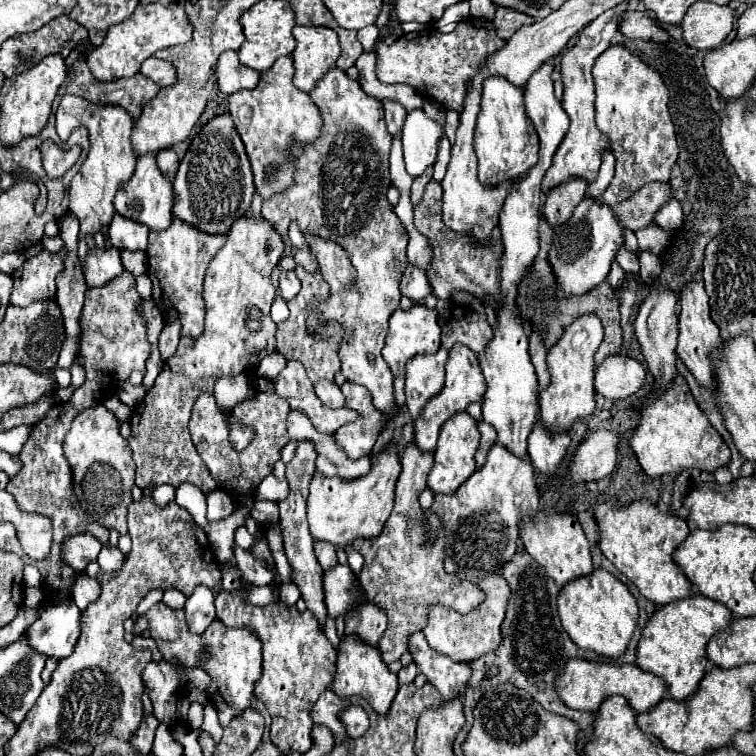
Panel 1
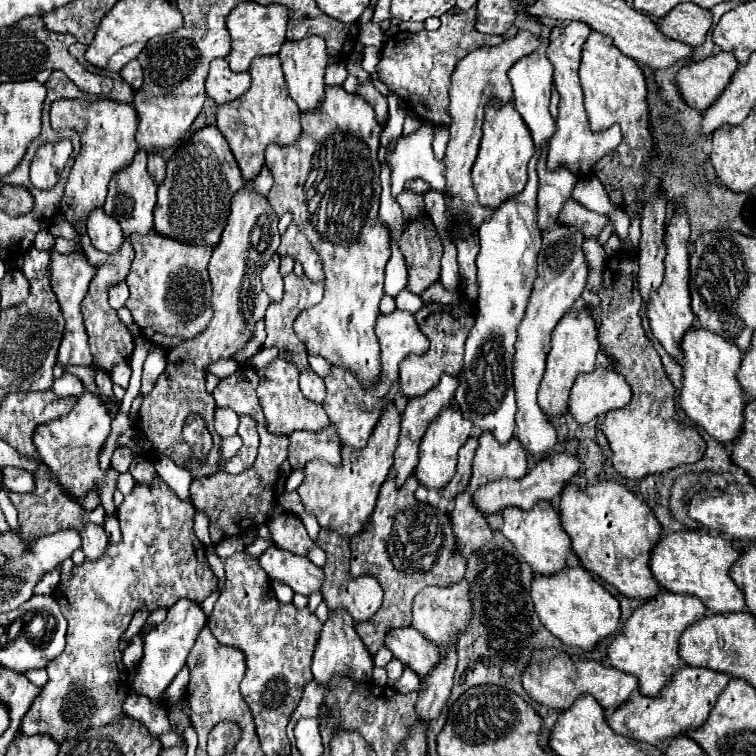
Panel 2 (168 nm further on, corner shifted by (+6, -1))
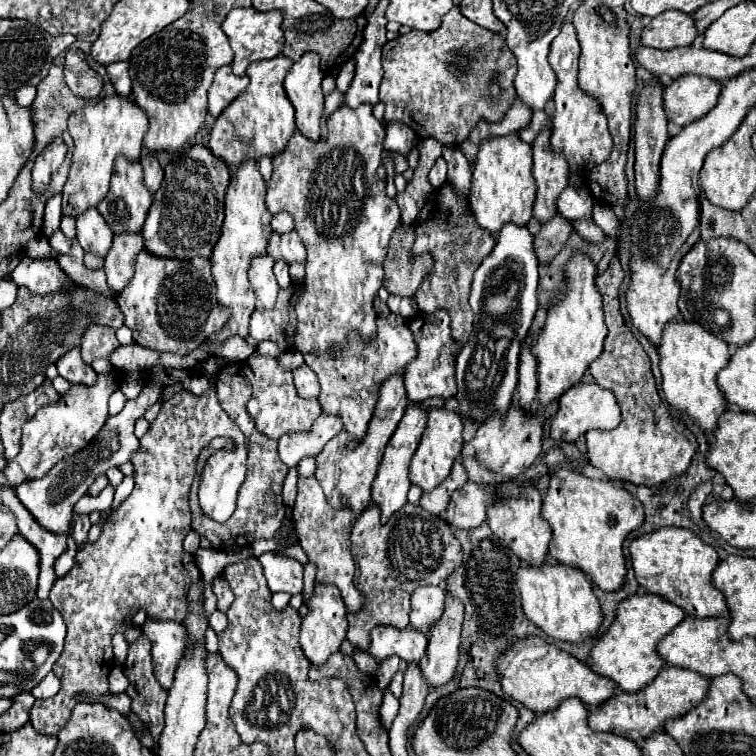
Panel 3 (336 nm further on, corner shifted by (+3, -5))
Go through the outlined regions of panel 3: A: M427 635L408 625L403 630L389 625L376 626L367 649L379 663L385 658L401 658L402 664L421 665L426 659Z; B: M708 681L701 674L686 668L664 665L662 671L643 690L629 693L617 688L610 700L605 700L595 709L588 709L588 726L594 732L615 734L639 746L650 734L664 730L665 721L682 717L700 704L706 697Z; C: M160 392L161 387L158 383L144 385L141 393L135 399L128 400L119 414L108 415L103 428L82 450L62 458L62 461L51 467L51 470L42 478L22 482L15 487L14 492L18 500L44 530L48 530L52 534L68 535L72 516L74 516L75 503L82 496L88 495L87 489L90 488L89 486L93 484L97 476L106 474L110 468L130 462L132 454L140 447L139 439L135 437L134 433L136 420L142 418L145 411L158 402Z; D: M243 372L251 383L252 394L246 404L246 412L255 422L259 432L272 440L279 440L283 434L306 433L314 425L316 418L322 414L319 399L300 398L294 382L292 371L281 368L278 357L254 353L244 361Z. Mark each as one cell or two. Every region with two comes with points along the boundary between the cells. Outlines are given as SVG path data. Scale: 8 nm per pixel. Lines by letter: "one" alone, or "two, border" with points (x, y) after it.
A: one
B: one
C: one
D: one

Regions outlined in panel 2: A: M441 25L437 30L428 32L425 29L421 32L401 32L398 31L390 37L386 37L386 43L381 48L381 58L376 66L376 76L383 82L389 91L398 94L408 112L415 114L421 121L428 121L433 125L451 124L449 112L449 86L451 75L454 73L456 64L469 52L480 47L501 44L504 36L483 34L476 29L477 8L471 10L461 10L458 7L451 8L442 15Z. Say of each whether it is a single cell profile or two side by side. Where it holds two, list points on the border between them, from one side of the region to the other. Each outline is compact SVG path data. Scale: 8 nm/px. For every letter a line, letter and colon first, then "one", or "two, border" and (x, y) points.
A: one

